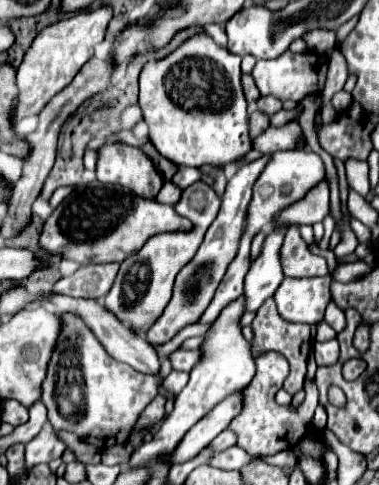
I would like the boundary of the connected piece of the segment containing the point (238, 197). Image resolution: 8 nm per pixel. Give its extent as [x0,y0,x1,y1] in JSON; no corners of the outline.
[148,154,272,344]

